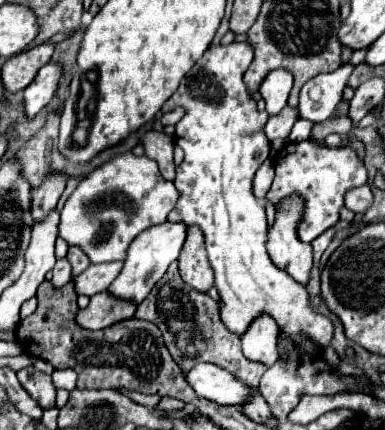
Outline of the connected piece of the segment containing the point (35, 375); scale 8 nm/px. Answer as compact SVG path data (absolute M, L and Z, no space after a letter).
M28 366L18 372L18 380L24 386L24 390L40 404L42 410L56 406L56 388L50 376L38 372L34 366Z

